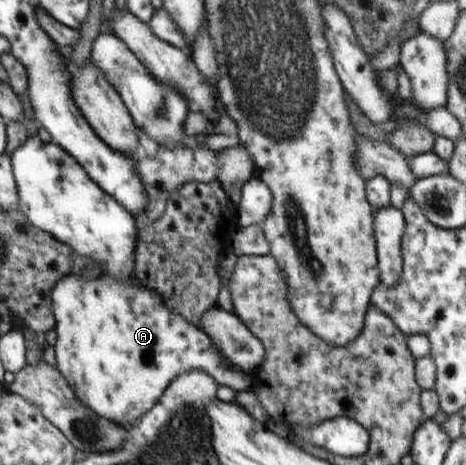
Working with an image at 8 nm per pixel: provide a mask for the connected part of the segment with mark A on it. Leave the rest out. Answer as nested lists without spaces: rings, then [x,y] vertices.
[[[72,273],[60,279],[50,293],[57,335],[54,348],[58,370],[75,397],[99,417],[120,425],[134,424],[156,404],[174,377],[191,368],[207,370],[219,385],[227,385],[237,392],[251,392],[255,388],[250,373],[222,363],[212,338],[164,305],[154,289],[147,289],[135,278],[126,283],[108,275],[85,275]]]

